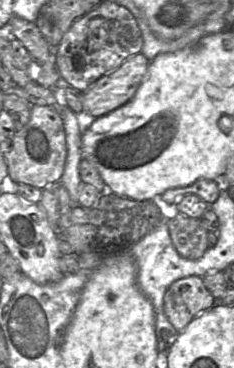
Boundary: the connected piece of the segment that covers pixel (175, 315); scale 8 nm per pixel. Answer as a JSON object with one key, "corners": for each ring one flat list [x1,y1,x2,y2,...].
{"corners":[[199,276,181,278,167,289,163,307,166,317,176,331,182,332,199,314,210,309,215,298]]}

